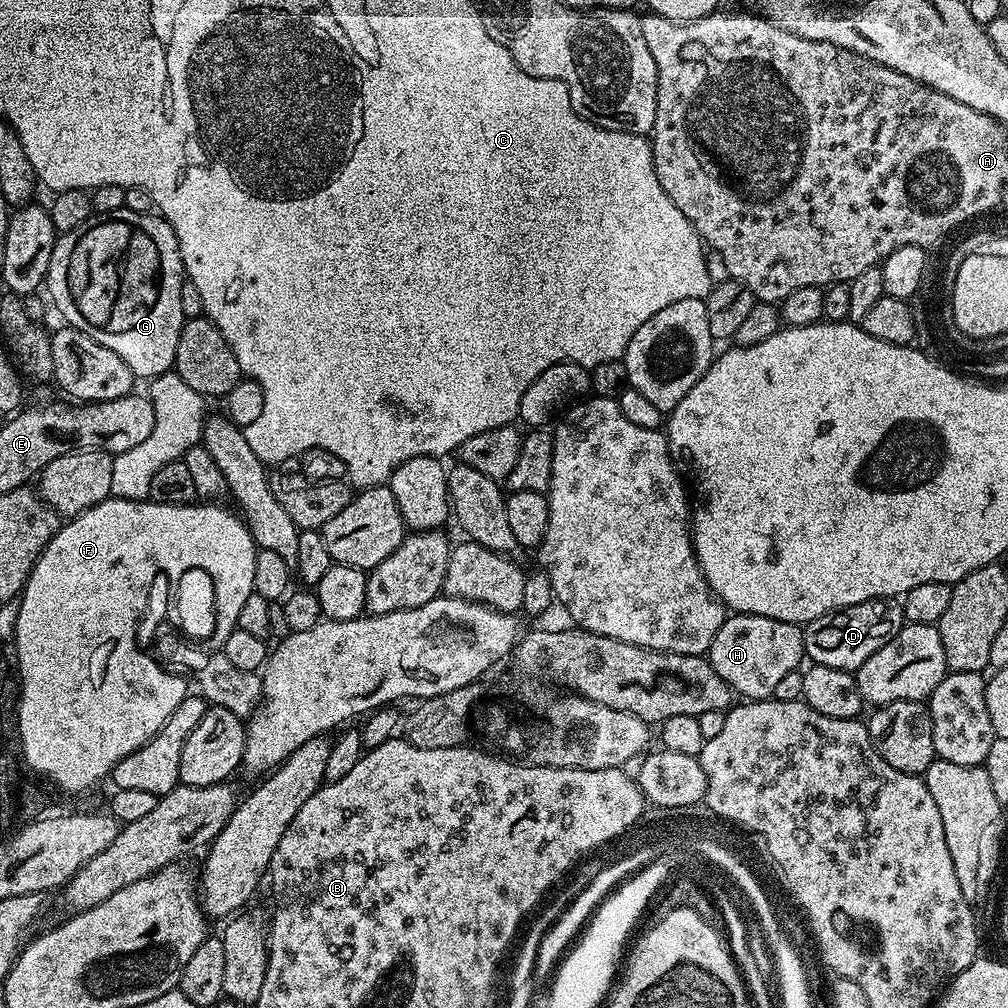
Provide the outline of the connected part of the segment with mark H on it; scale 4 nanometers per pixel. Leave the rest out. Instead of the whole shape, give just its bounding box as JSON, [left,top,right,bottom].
[706,615,804,700]

